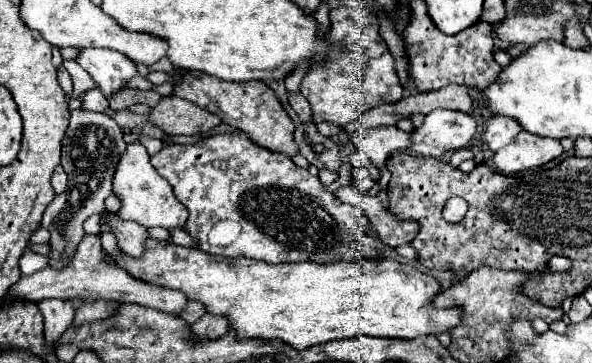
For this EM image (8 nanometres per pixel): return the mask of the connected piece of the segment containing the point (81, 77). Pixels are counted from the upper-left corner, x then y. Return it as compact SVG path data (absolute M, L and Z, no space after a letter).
M63 60L63 66L65 66L65 70L71 74L71 80L73 80L73 86L75 86L73 96L79 96L79 94L83 94L83 92L87 92L87 90L99 88L97 82L95 82L75 60Z

